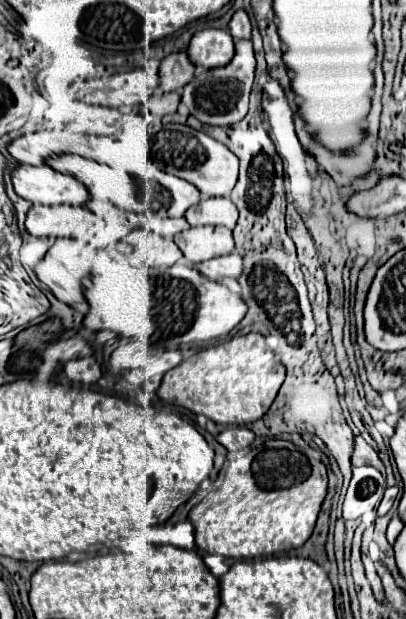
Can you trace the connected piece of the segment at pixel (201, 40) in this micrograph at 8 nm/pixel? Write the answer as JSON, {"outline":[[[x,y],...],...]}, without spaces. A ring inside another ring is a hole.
{"outline":[[[226,29],[198,31],[190,41],[188,55],[198,67],[224,67],[234,57],[234,39]]]}

